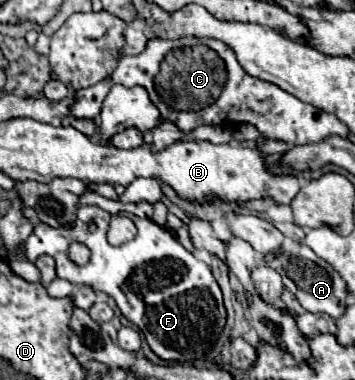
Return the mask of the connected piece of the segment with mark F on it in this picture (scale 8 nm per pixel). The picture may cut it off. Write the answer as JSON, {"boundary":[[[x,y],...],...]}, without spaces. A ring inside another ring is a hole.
{"boundary":[[[80,206],[74,222],[62,228],[36,224],[34,232],[24,242],[26,258],[36,262],[38,256],[50,254],[56,260],[58,278],[66,278],[72,284],[82,284],[114,298],[122,316],[142,330],[150,348],[162,360],[204,360],[226,322],[226,310],[218,282],[214,280],[210,268],[196,260],[192,252],[188,252],[172,236],[172,232],[164,230],[150,218],[138,218],[128,212],[122,212],[122,216],[128,216],[138,228],[136,238],[122,246],[110,246],[106,240],[106,230],[110,224],[108,212],[98,206]],[[90,220],[96,220],[98,224],[94,232],[88,230]],[[72,242],[82,242],[90,248],[90,262],[86,266],[76,266],[68,258],[66,248]]]}

